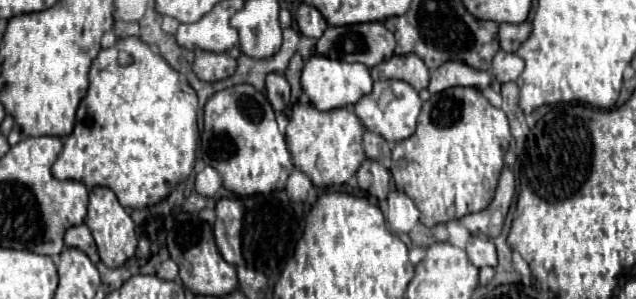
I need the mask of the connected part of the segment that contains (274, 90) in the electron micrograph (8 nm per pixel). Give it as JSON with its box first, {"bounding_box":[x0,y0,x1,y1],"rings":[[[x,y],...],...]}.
{"bounding_box":[265,73,289,109],"rings":[[[269,73],[265,79],[267,85],[267,97],[275,109],[287,109],[289,107],[289,83],[279,73]]]}

